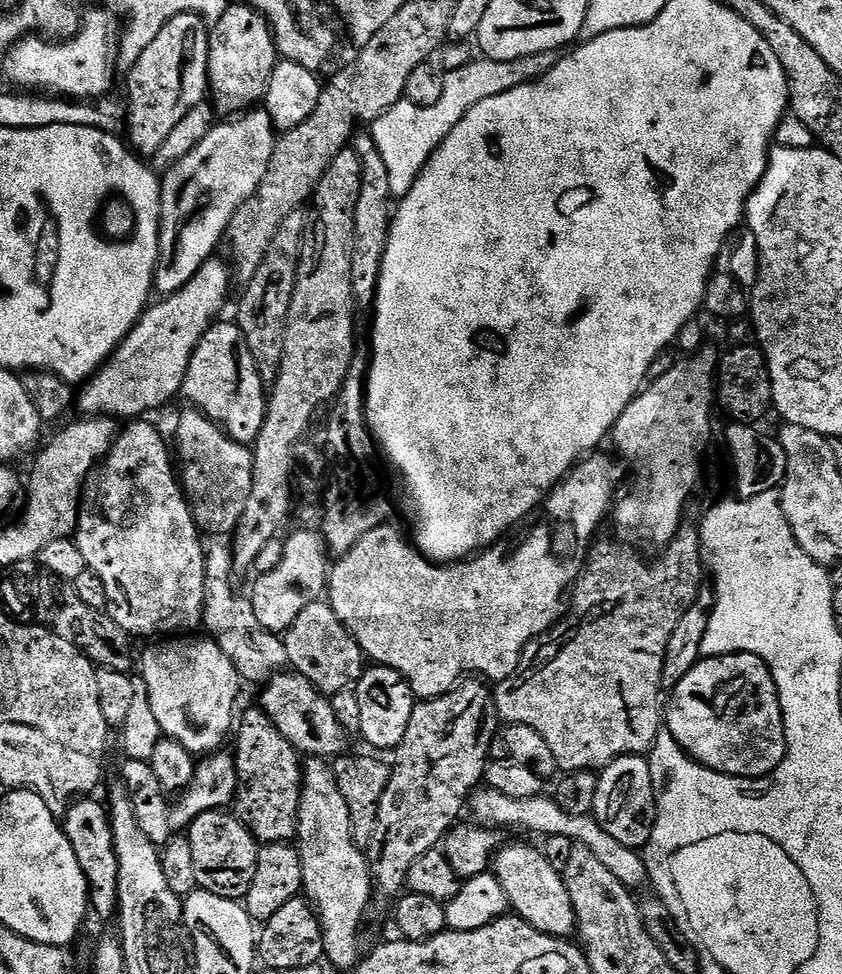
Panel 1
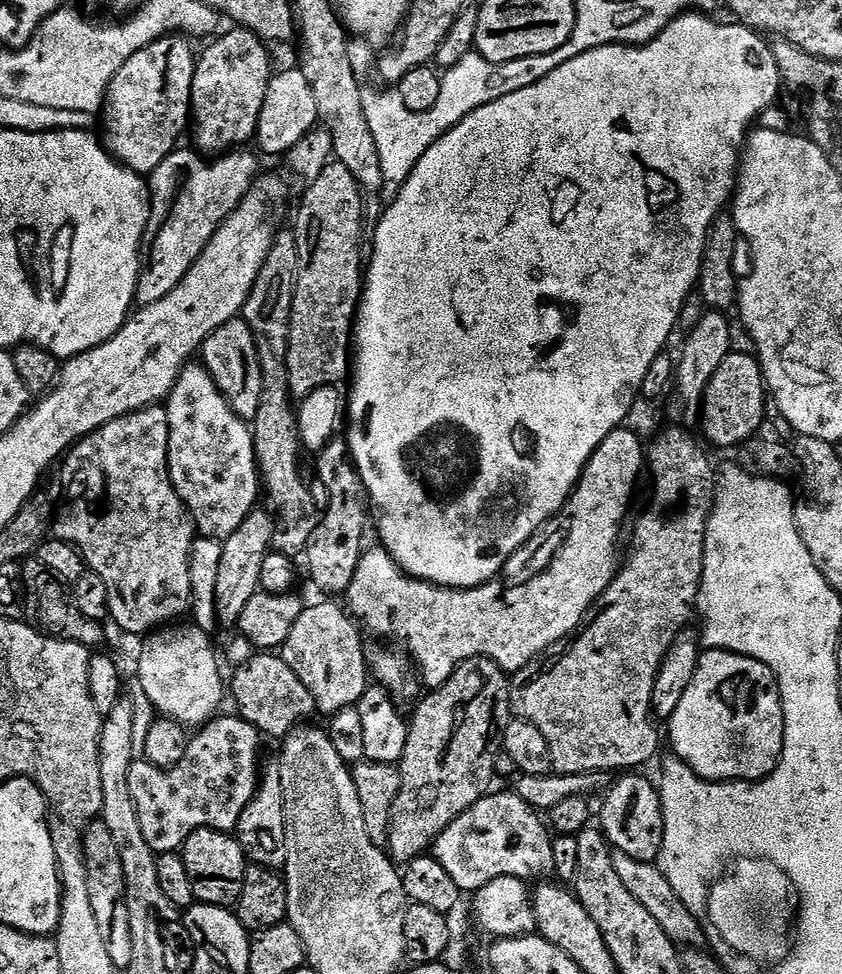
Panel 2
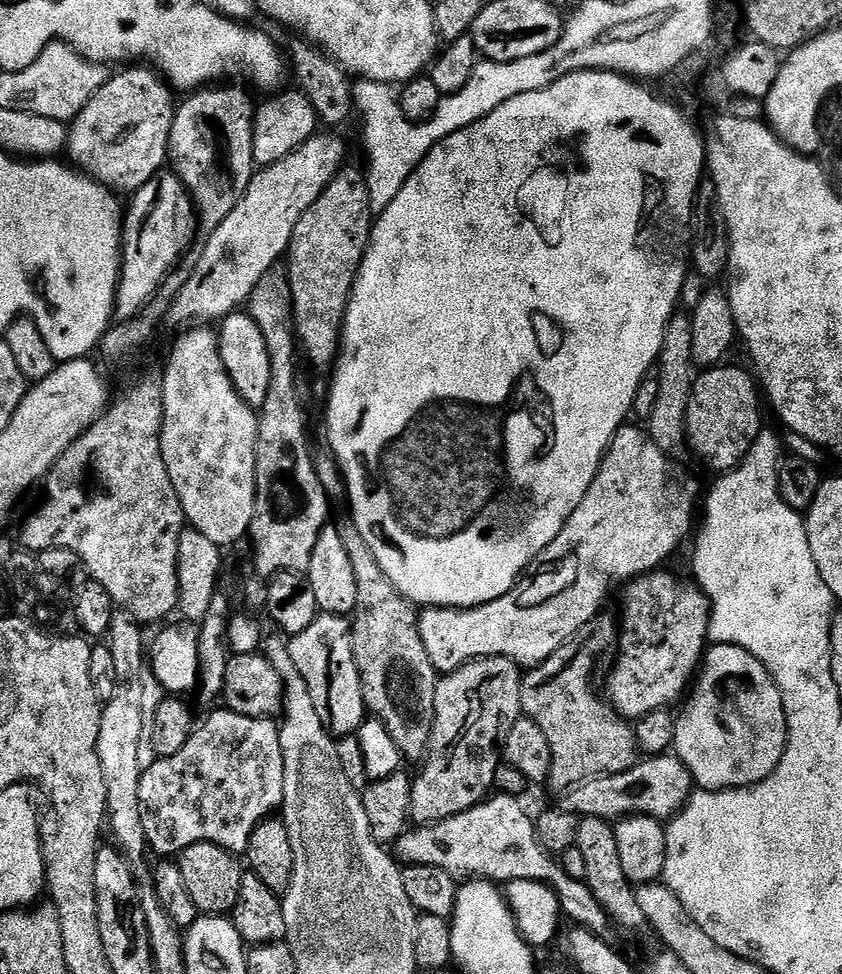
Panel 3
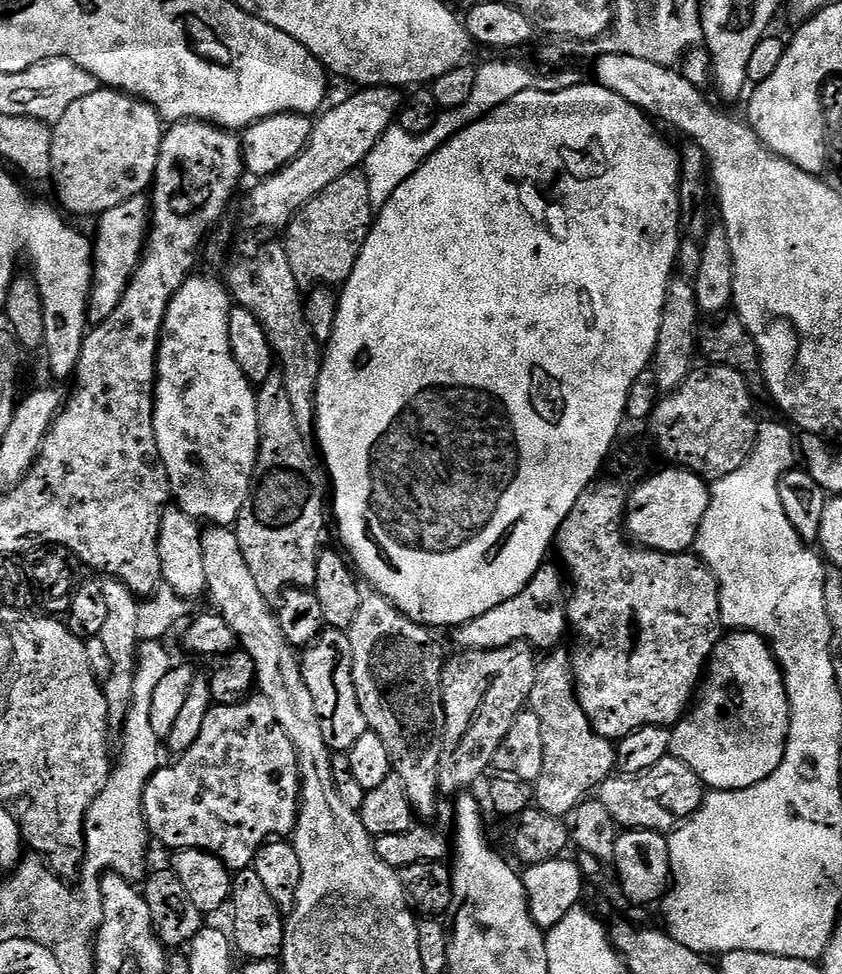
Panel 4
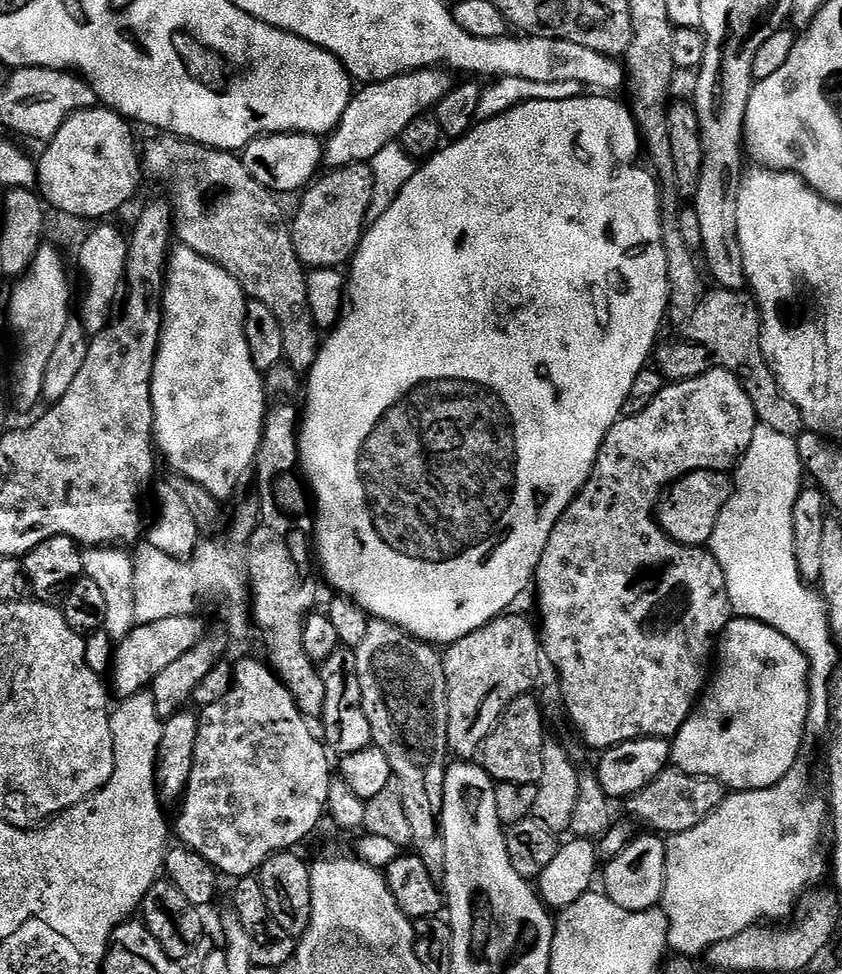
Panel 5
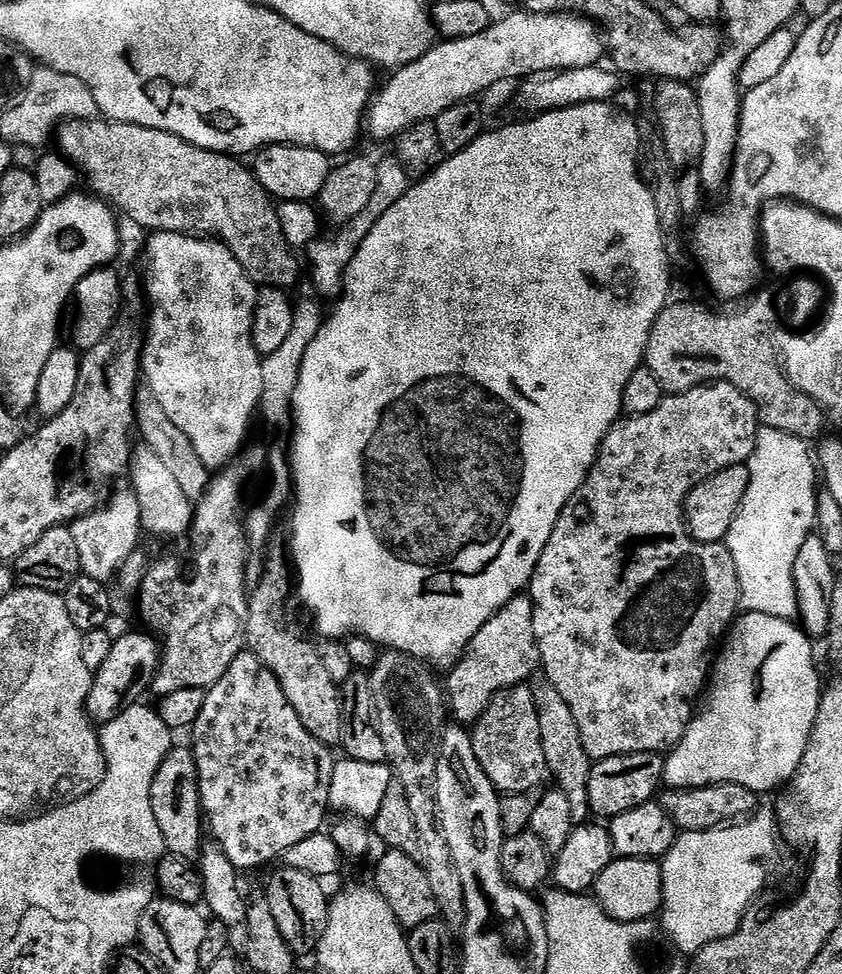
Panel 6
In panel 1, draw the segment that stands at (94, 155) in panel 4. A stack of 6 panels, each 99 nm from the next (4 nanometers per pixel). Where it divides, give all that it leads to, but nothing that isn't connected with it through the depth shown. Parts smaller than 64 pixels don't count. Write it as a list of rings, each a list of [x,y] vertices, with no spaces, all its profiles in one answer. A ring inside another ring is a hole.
[[[182,14],[178,18],[170,18],[170,22],[166,22],[166,26],[162,26],[158,38],[154,38],[154,42],[150,42],[150,46],[146,46],[146,50],[142,50],[138,62],[134,62],[134,66],[127,69],[128,112],[126,111],[126,136],[131,147],[141,157],[152,158],[166,141],[166,138],[169,137],[174,126],[177,126],[178,122],[181,122],[182,118],[190,113],[190,110],[205,103],[210,92],[208,87],[209,31],[209,24],[200,16]]]

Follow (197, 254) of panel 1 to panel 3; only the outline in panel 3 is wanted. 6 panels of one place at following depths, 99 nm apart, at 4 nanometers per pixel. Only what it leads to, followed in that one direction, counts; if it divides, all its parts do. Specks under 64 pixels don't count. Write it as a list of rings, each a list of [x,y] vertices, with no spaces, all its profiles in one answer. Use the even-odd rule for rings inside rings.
[[[168,170],[157,175],[156,179],[146,182],[131,197],[132,205],[127,205],[122,216],[122,243],[120,245],[120,279],[116,282],[116,305],[114,316],[117,321],[133,320],[142,309],[156,296],[156,291],[164,284],[165,278],[177,267],[180,247],[184,244],[184,200],[182,185],[176,173]]]

